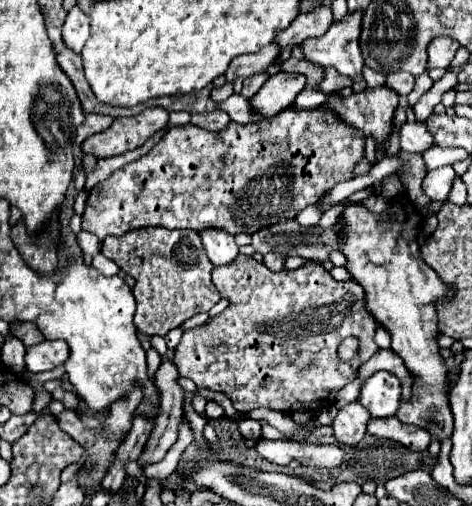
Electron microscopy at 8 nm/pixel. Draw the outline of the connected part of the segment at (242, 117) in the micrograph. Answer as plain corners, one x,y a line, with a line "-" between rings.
233,93
229,99
217,103
217,109
223,109
225,113
229,113
231,121
235,121
235,123
259,123
259,121
267,119
267,117
263,117
261,113
257,113
257,111
249,105
249,101
245,101
245,99
243,99
241,95
237,95
237,93

